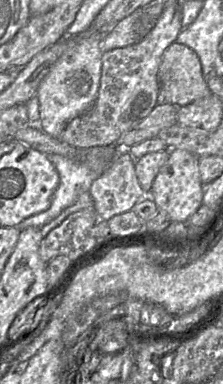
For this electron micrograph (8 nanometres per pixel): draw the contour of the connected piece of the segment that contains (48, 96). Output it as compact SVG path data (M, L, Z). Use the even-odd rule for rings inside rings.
M75 36L64 39L69 42L67 49L50 68L37 91L40 106L39 128L48 135L59 138L66 125L95 102L102 71L102 37Z

